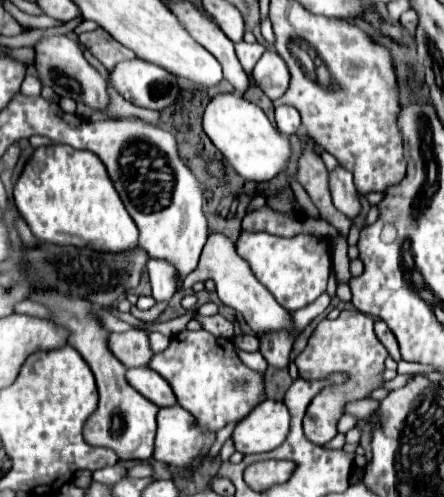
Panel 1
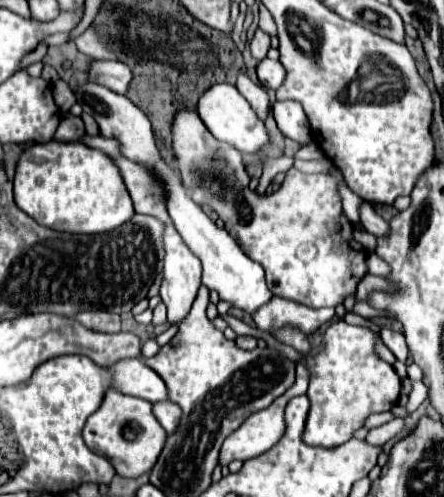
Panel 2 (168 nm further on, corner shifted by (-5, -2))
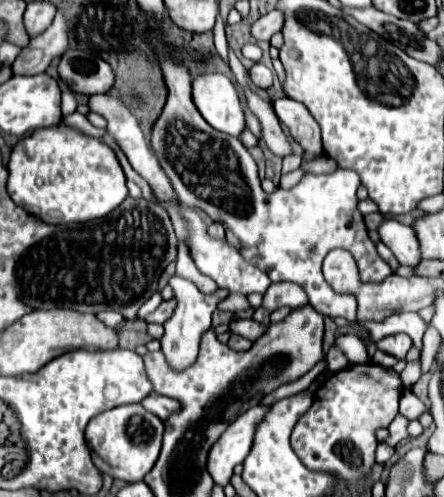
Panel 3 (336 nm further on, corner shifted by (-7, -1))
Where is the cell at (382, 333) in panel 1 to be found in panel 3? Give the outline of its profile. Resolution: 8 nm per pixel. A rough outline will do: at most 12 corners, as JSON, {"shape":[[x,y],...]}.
{"shape":[[405,333],[377,341],[377,349],[405,359],[411,339]]}

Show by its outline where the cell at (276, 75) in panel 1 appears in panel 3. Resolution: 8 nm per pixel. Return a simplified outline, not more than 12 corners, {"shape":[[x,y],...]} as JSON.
{"shape":[[261,63],[249,69],[253,85],[269,89],[273,85],[273,69]]}

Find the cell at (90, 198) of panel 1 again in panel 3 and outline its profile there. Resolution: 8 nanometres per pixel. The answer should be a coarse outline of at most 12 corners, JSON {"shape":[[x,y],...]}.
{"shape":[[65,123],[11,149],[9,197],[53,225],[129,195],[113,149]]}

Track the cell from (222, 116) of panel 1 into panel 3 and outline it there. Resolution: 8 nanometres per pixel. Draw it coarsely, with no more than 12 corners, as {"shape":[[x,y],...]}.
{"shape":[[227,75],[193,79],[199,113],[239,137],[245,115]]}

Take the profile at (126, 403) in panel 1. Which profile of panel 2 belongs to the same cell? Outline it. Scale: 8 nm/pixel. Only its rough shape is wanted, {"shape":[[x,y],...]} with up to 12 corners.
{"shape":[[109,388],[83,440],[117,474],[155,466],[167,434],[151,402]]}

